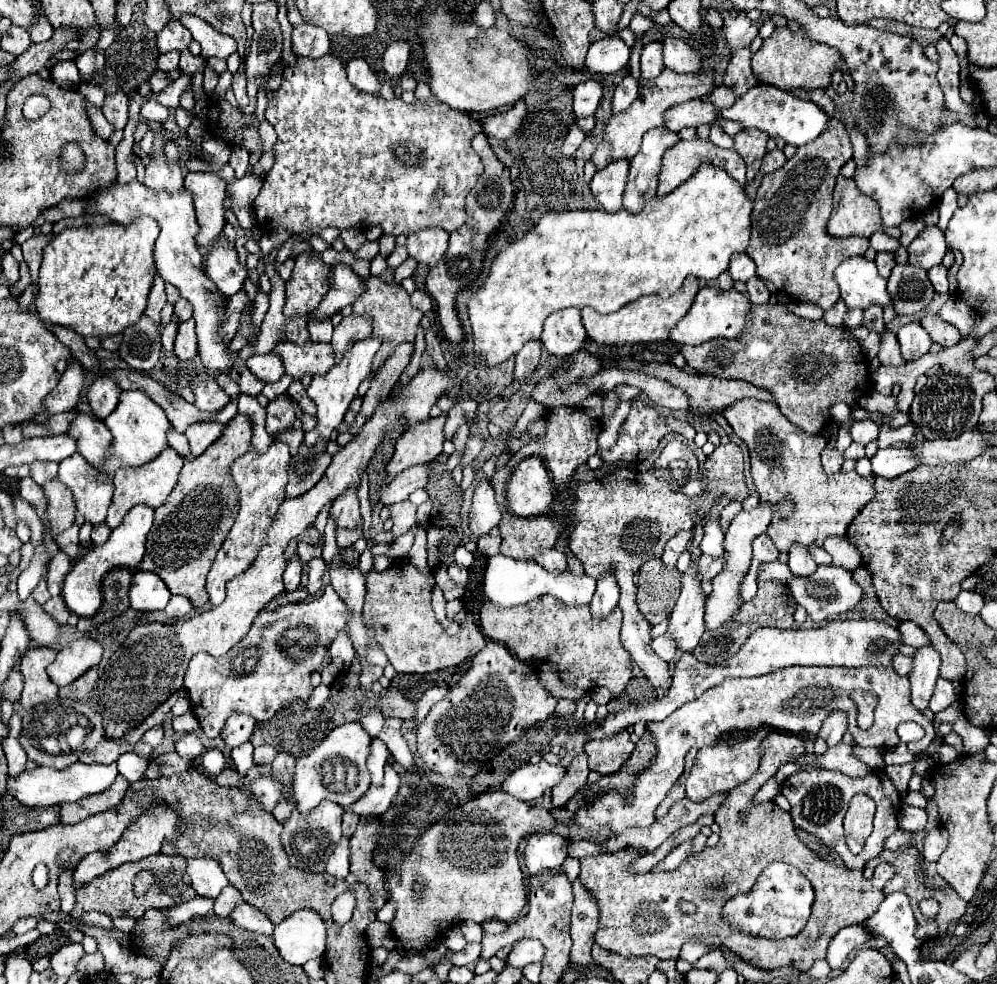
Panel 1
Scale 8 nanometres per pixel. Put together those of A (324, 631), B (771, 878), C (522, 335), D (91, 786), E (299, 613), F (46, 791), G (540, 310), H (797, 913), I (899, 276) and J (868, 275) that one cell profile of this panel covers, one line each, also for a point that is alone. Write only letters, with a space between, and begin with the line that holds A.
A E
B H
C G
D F
I
J

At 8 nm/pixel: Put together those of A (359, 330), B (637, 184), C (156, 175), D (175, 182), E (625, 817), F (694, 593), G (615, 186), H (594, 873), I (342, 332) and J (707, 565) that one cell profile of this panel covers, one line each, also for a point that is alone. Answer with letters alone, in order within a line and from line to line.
A I
B
C D
E
F
G
H
J

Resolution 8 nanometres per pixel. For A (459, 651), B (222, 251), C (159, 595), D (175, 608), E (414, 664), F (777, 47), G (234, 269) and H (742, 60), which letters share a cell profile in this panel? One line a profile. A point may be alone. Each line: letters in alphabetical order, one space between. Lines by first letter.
A E
B G
C
D
F
H

